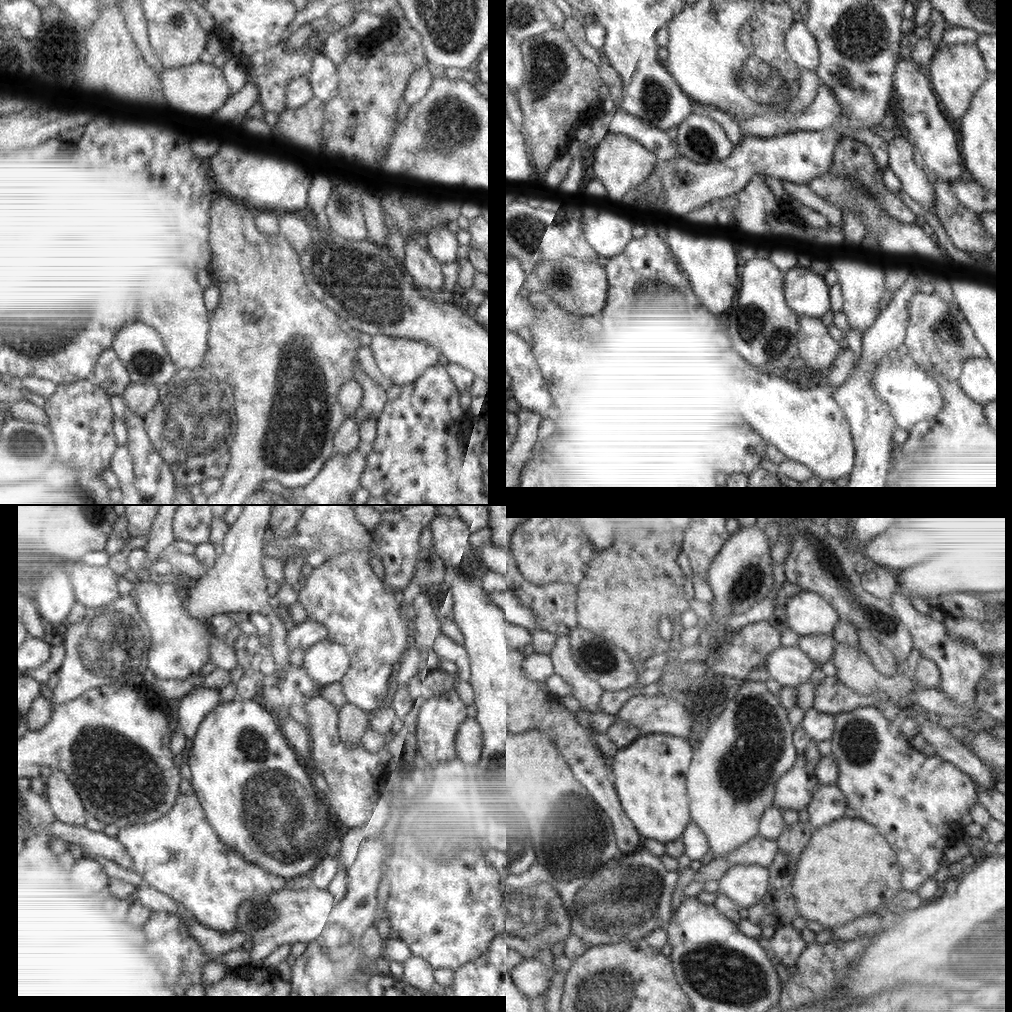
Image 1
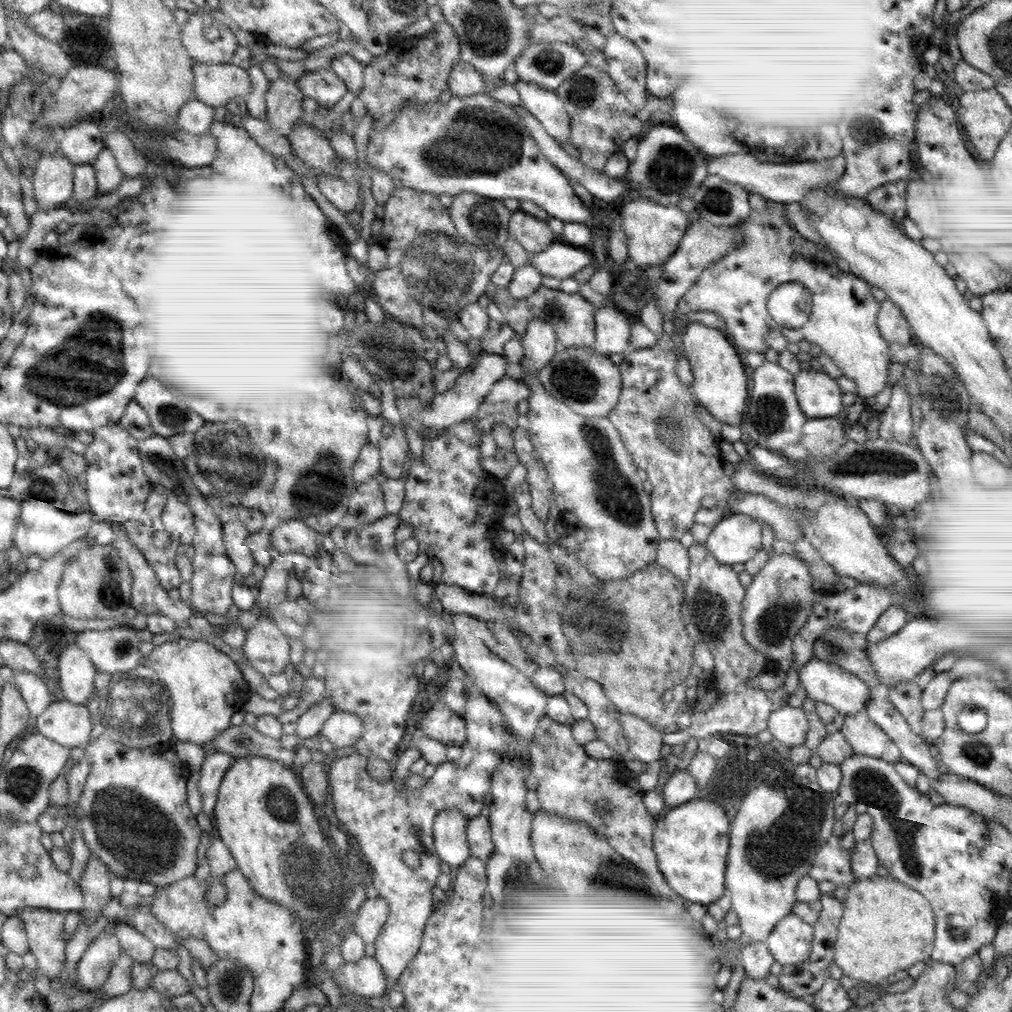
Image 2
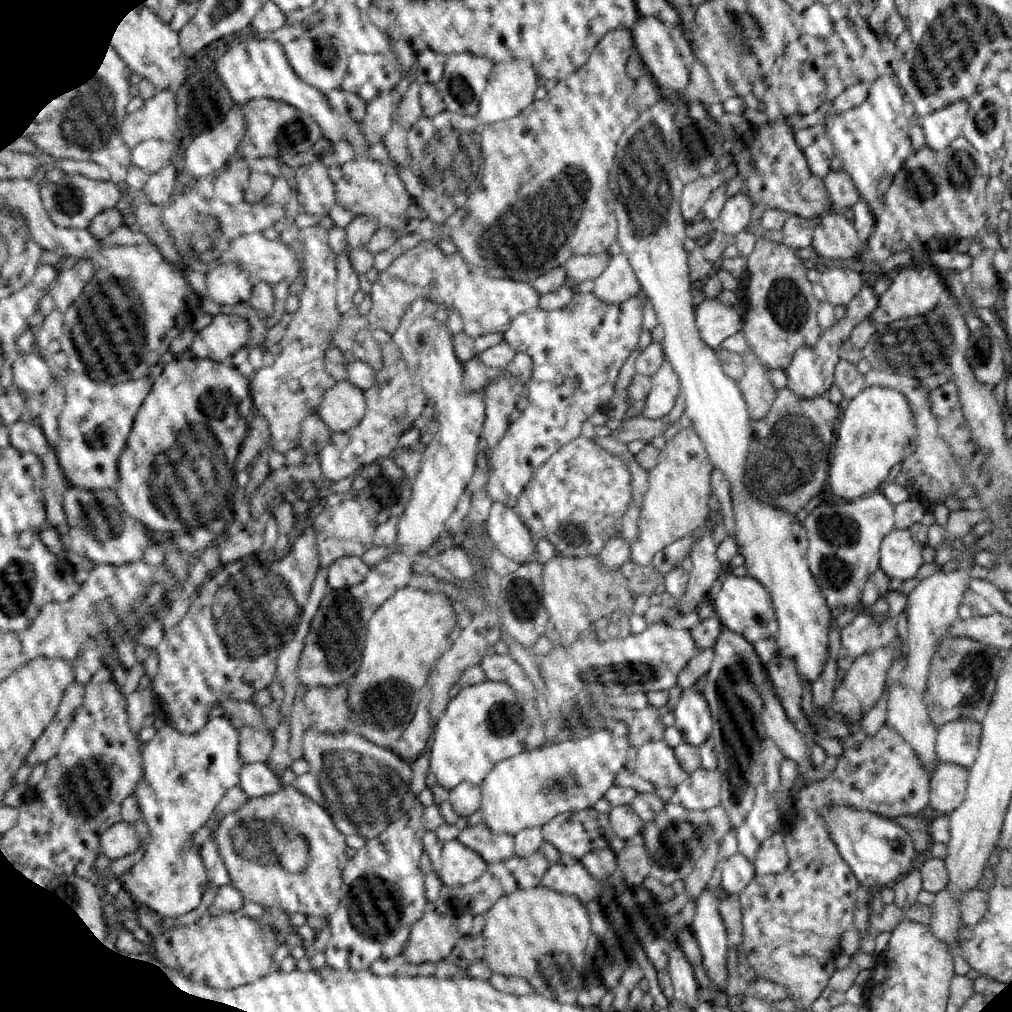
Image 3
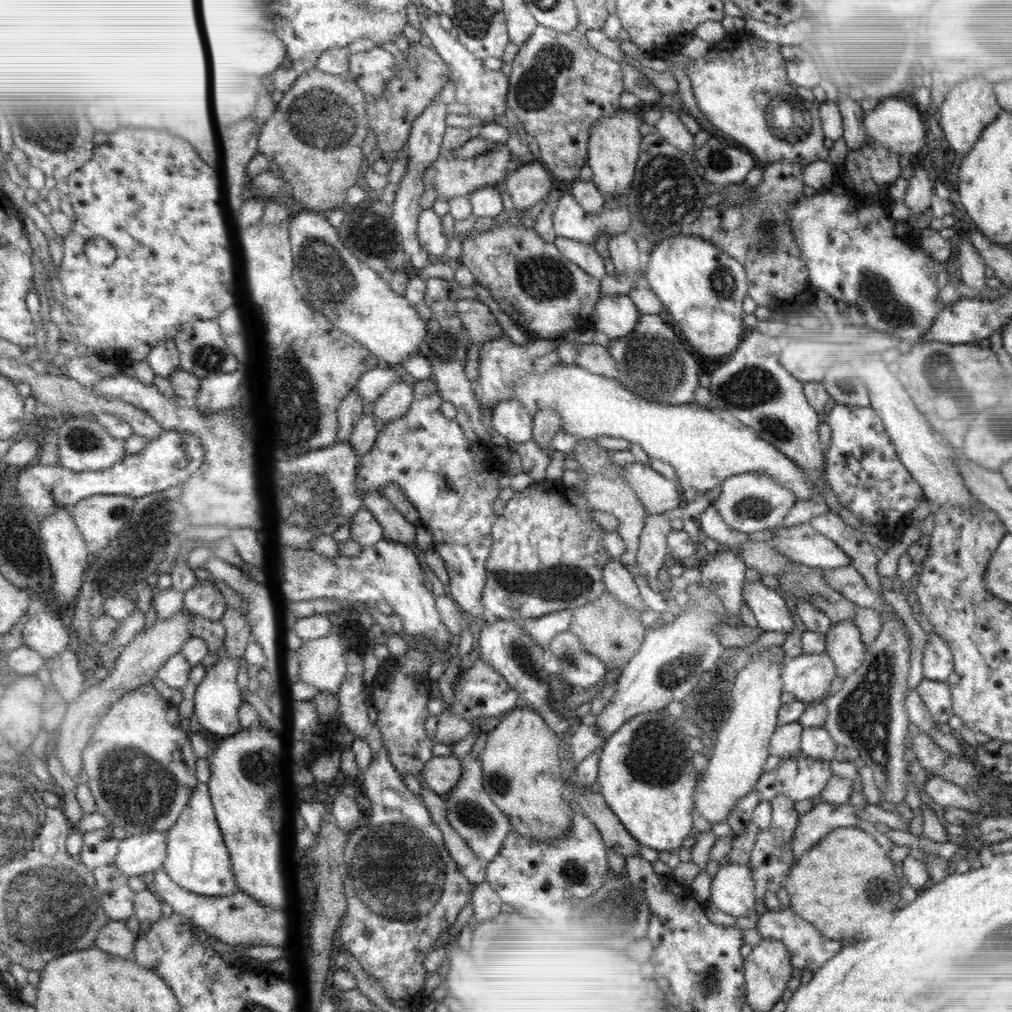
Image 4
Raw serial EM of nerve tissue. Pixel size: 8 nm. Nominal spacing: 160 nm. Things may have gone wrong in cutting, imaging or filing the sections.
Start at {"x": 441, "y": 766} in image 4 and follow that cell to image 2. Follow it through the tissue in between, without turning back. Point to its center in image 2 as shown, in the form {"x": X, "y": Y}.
{"x": 479, "y": 836}

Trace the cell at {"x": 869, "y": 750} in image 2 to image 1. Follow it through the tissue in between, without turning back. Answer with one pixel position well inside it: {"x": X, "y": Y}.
{"x": 853, "y": 670}

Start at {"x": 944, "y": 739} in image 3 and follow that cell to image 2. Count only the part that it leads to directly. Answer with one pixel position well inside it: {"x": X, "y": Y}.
{"x": 988, "y": 472}

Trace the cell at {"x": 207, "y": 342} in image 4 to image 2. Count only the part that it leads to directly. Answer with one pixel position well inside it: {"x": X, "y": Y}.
{"x": 169, "y": 417}

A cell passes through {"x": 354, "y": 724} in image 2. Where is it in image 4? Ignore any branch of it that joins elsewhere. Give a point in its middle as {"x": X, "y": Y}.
{"x": 323, "y": 666}

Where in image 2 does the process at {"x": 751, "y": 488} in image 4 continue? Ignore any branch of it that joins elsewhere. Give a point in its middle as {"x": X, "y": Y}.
{"x": 735, "y": 539}

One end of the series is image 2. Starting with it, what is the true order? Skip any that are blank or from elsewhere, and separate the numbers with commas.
2, 1, 3, 4

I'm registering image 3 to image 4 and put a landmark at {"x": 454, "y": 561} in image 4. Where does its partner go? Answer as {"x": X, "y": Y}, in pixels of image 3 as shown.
{"x": 519, "y": 442}

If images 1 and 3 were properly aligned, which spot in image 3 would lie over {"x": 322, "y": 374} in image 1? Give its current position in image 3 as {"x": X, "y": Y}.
{"x": 561, "y": 227}

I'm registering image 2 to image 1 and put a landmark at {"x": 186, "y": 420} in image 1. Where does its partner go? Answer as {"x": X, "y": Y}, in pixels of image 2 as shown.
{"x": 217, "y": 468}

